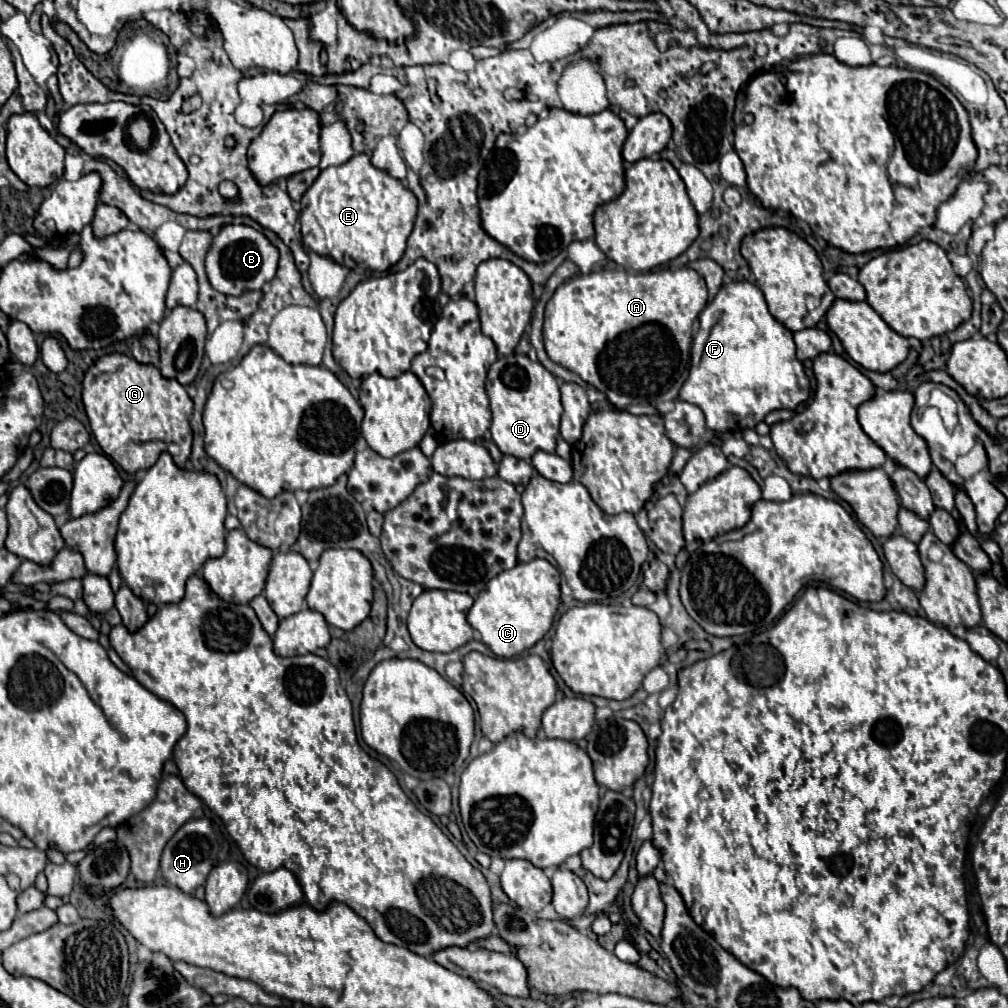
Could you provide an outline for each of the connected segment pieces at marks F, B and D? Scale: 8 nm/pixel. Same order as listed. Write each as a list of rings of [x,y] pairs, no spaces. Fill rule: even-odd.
[[[728,282],[716,298],[698,316],[698,334],[692,344],[692,368],[686,382],[680,388],[680,400],[700,406],[706,426],[716,434],[728,430],[754,428],[772,410],[796,410],[808,400],[810,382],[804,374],[804,366],[796,358],[796,344],[792,332],[780,324],[768,310],[762,290],[752,282]]]
[[[224,224],[212,238],[212,246],[206,254],[206,274],[214,290],[222,294],[240,296],[248,290],[260,290],[266,282],[276,276],[278,250],[272,242],[258,230],[246,224]]]
[[[526,354],[500,356],[488,370],[486,392],[488,392],[490,408],[492,408],[492,426],[490,426],[492,440],[504,454],[510,454],[520,460],[530,460],[536,450],[554,452],[556,436],[558,436],[558,428],[560,428],[560,418],[562,418],[560,386],[556,382],[556,376],[552,376],[540,362],[532,362]]]

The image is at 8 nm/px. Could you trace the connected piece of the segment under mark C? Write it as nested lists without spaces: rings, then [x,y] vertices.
[[[534,558],[532,562],[518,562],[512,570],[500,572],[486,584],[468,612],[468,622],[480,632],[482,642],[488,644],[496,656],[518,656],[550,630],[560,606],[558,584],[560,572],[548,560]]]

